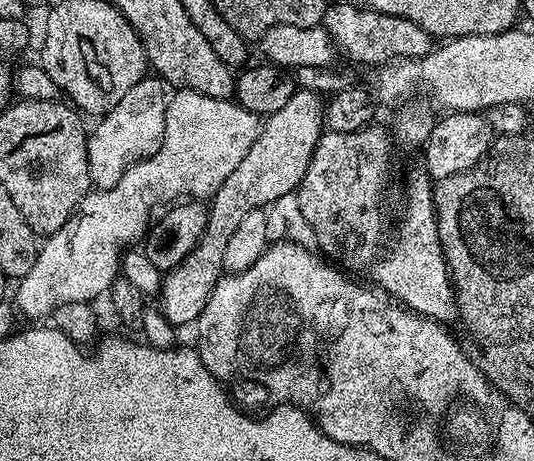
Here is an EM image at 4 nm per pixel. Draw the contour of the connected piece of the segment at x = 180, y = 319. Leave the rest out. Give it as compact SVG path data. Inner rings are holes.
M295 90L281 109L265 116L256 141L252 141L252 149L244 153L244 161L232 169L228 181L209 200L208 225L196 249L163 276L160 311L173 326L197 322L204 305L208 305L212 289L224 274L224 245L228 245L232 233L236 233L240 221L250 211L269 208L280 197L297 192L323 133L324 99L316 92Z

